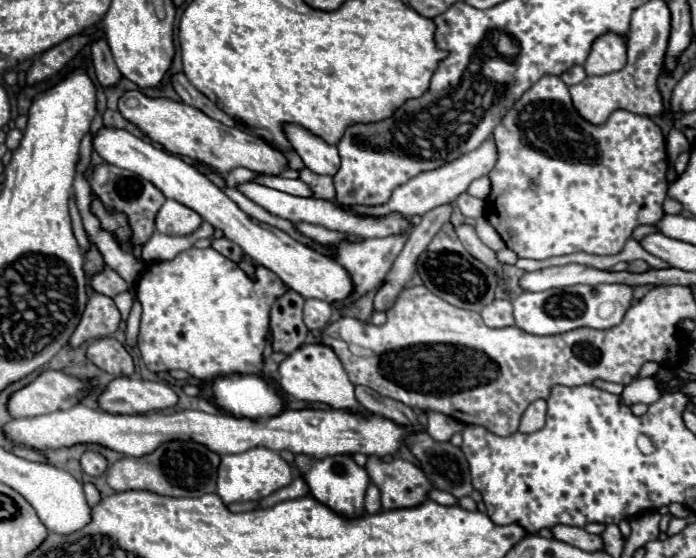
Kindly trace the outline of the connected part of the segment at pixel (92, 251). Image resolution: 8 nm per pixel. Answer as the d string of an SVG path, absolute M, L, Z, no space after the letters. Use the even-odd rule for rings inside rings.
M90 243L90 249L84 253L84 273L86 273L86 279L88 279L88 283L86 283L86 291L88 291L88 295L94 295L94 289L90 287L90 279L94 277L94 275L98 275L102 269L104 269L104 257L102 257L102 253L98 251L98 247L94 245L94 243Z

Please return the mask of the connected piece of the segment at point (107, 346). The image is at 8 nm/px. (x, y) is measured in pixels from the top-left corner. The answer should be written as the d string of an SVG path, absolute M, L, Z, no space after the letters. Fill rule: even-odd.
M102 337L96 339L86 347L86 359L92 361L98 369L120 377L120 375L132 375L134 373L134 361L126 347L116 341L114 337Z

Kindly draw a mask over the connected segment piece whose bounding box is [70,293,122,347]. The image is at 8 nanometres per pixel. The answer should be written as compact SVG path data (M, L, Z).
M96 293L88 299L84 315L70 339L70 345L82 345L84 341L92 339L92 335L112 335L118 329L120 321L122 317L114 301L106 295Z

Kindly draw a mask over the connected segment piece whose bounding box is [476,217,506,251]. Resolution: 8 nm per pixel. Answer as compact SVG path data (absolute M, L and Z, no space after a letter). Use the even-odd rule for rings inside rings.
M478 217L478 219L476 219L476 233L478 233L478 237L482 239L482 243L488 245L488 247L494 249L494 251L500 251L500 249L506 247L506 243L504 243L502 237L496 233L496 229L488 223L486 217Z

